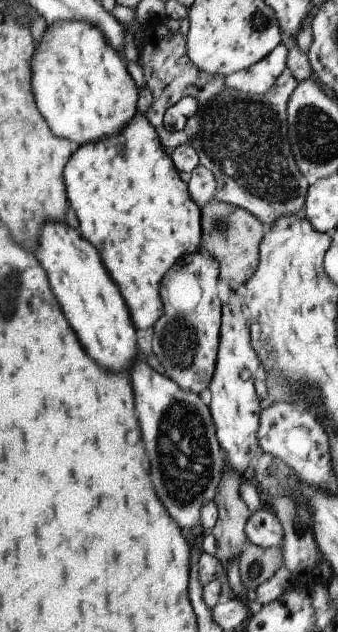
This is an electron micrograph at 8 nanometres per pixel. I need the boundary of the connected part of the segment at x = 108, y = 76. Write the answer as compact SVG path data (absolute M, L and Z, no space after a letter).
M70 19L47 25L41 43L34 47L30 67L32 67L32 93L38 111L42 113L42 117L56 137L68 139L74 142L76 147L118 135L136 115L138 86L128 74L126 62L112 45L106 43L102 31L90 25L88 21Z

